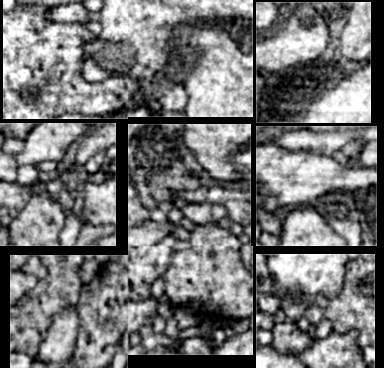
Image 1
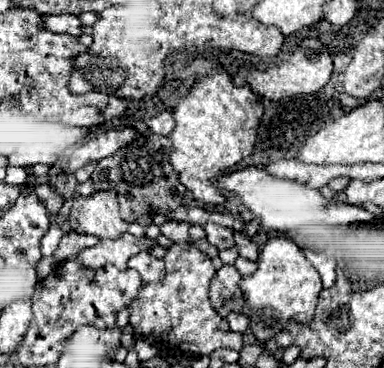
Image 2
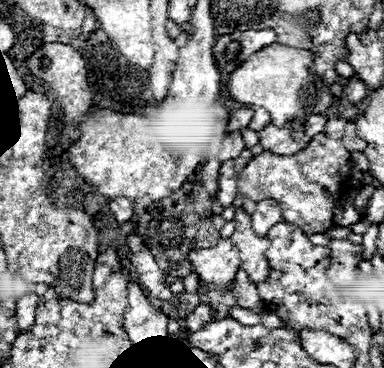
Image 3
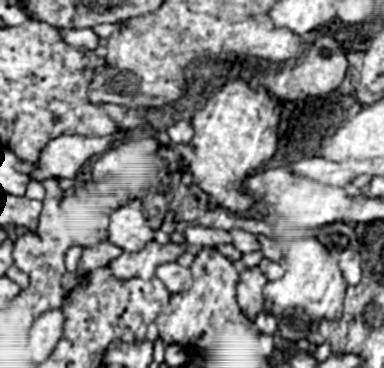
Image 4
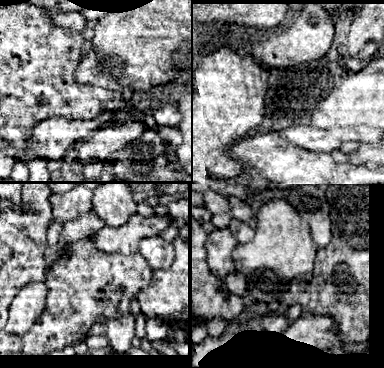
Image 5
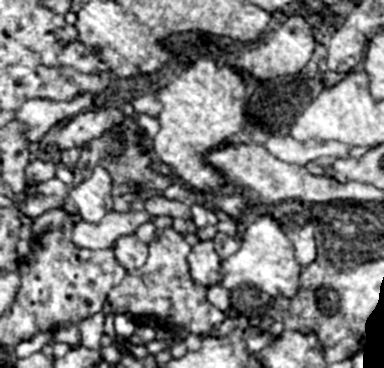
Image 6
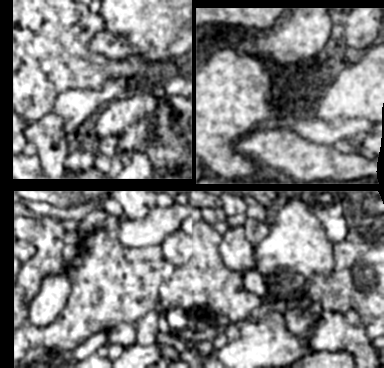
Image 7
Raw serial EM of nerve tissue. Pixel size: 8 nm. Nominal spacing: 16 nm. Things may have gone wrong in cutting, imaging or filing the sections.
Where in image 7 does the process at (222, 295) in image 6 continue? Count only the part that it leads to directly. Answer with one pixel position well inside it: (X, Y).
(253, 282)

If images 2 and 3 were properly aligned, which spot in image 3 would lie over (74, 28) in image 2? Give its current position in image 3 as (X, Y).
(30, 302)

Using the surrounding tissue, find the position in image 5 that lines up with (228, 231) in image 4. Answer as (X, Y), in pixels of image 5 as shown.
(198, 192)

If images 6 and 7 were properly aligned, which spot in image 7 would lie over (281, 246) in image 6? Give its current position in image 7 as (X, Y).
(312, 226)

